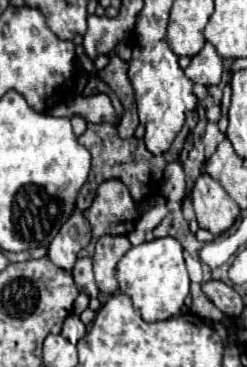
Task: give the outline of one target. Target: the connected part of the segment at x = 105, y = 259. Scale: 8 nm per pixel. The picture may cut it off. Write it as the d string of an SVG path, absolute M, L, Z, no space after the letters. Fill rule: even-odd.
M103 235L97 241L95 255L93 255L93 271L95 271L95 283L101 293L113 295L119 289L115 279L115 267L129 249L131 243L127 241L127 237Z

